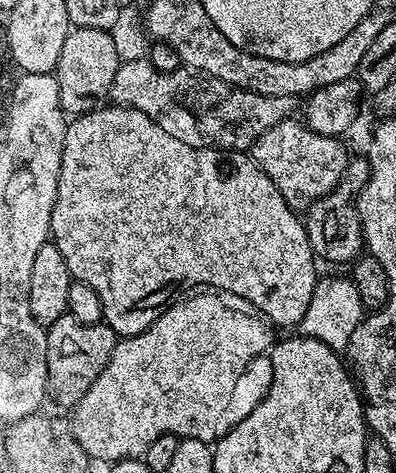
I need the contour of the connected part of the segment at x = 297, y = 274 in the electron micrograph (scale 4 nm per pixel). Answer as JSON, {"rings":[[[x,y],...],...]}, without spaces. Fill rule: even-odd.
{"rings":[[[104,104],[89,114],[75,115],[68,122],[66,140],[62,148],[62,164],[58,176],[58,192],[54,200],[52,213],[51,241],[62,252],[62,260],[66,260],[66,268],[72,273],[73,279],[82,284],[90,284],[94,292],[98,292],[98,300],[102,300],[103,321],[120,338],[133,338],[141,334],[158,316],[164,313],[170,305],[168,289],[180,286],[185,282],[192,288],[211,288],[225,295],[237,294],[253,311],[259,312],[273,327],[292,326],[300,324],[314,295],[318,279],[316,273],[317,259],[312,252],[312,245],[306,236],[301,215],[289,206],[288,201],[278,192],[274,180],[258,168],[247,153],[239,150],[222,150],[211,145],[191,146],[183,142],[176,134],[171,134],[164,126],[159,126],[157,119],[146,112],[138,112],[129,106]]]}

